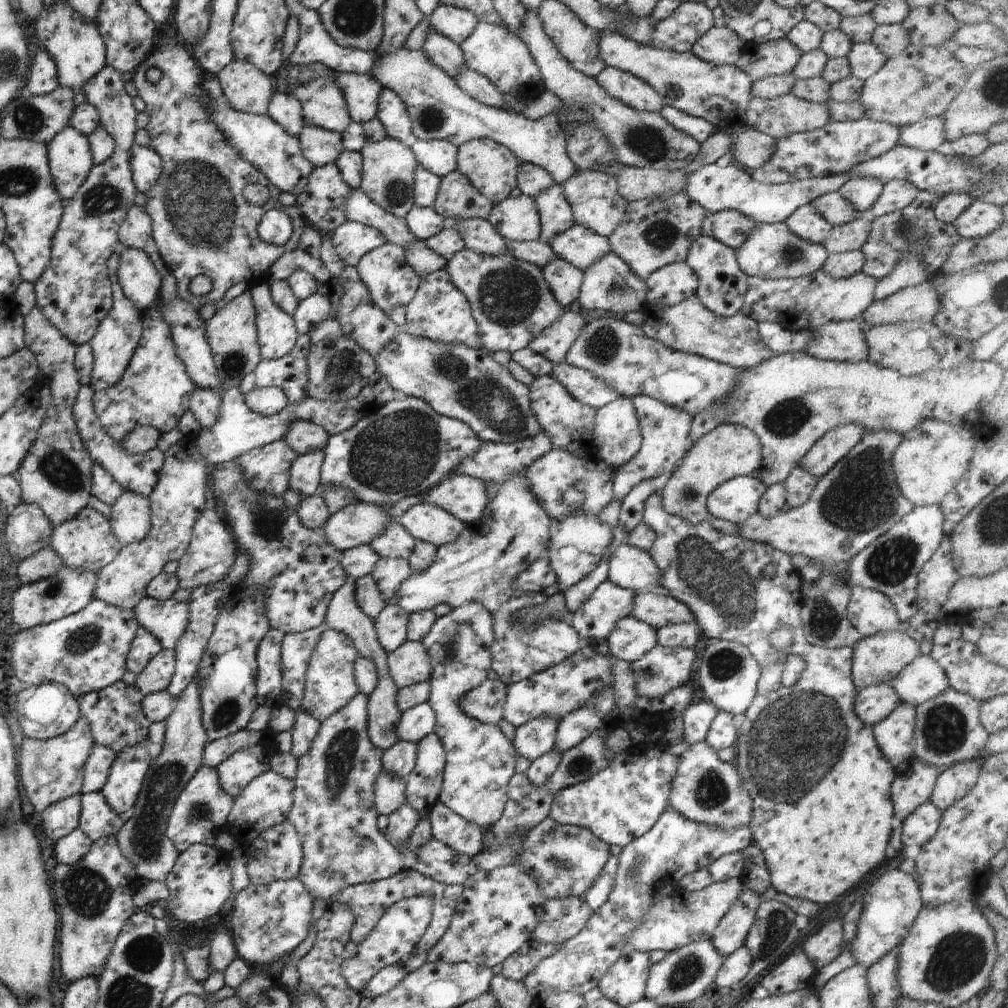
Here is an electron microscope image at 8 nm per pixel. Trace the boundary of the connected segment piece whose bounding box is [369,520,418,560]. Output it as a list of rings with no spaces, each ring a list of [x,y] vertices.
[[[390,522],[386,526],[386,530],[376,536],[370,547],[380,557],[385,558],[402,558],[407,560],[412,556],[414,552],[414,546],[416,546],[418,540],[414,539],[408,532],[399,524],[399,522]]]

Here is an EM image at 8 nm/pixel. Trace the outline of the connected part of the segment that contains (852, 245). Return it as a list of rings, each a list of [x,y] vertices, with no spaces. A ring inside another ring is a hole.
[[[866,216],[852,220],[844,225],[834,226],[828,238],[824,240],[824,248],[828,254],[840,254],[861,250],[869,240],[871,219]]]

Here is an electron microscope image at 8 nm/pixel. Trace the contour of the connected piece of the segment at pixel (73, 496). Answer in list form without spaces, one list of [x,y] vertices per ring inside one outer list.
[[[32,308],[23,317],[26,349],[36,358],[41,374],[48,374],[48,385],[52,390],[52,402],[46,409],[46,416],[34,444],[28,450],[25,464],[17,471],[23,503],[38,506],[53,526],[74,518],[82,508],[88,507],[92,496],[92,456],[83,446],[73,420],[72,406],[76,402],[76,394],[80,390],[74,356],[77,347],[62,335],[56,326],[46,319],[40,308]]]

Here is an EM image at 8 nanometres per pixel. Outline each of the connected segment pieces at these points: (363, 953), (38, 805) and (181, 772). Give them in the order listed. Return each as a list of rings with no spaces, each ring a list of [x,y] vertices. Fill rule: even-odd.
[[[422,894],[422,896],[404,898],[399,902],[394,902],[380,916],[380,920],[376,922],[376,926],[366,936],[364,942],[358,944],[356,955],[350,958],[344,956],[340,966],[340,976],[344,976],[348,986],[360,994],[376,972],[400,962],[418,946],[420,938],[426,934],[426,928],[432,920],[433,912],[434,896],[430,898]]]
[[[81,718],[61,736],[40,741],[24,738],[20,746],[20,758],[18,758],[18,772],[20,780],[28,800],[32,802],[34,810],[42,813],[48,806],[81,793],[83,786],[83,771],[86,760],[95,746],[95,741],[88,720]]]
[[[194,676],[188,687],[178,696],[174,712],[166,720],[166,735],[162,752],[142,784],[137,802],[127,815],[124,826],[116,835],[116,841],[124,858],[130,860],[140,879],[165,881],[168,872],[176,864],[179,853],[165,836],[166,824],[178,796],[202,765],[202,754],[209,743],[200,706],[200,678]]]

